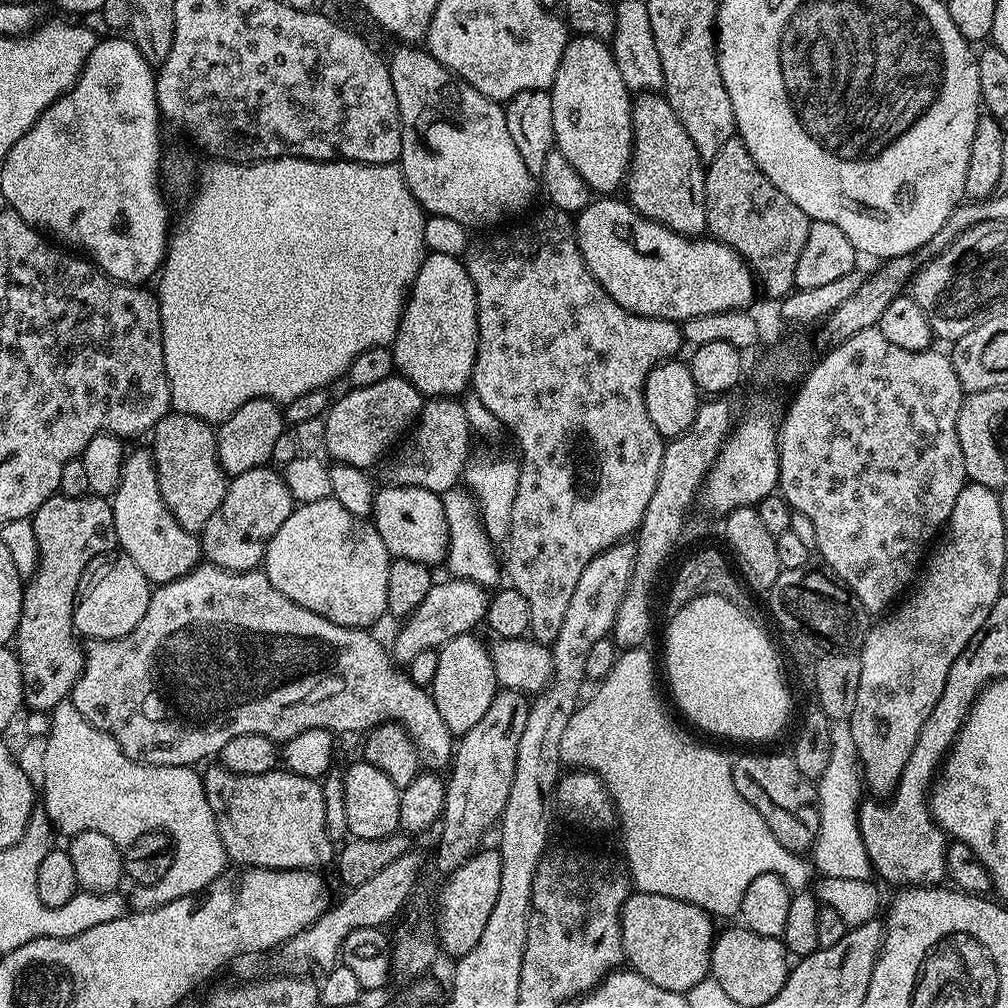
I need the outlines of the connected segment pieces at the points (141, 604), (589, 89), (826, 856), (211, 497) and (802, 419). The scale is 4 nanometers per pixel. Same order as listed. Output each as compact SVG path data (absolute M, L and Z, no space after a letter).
M120 554L117 557L109 566L108 573L88 593L85 591L72 609L73 629L81 637L88 636L89 641L117 640L130 634L130 630L142 622L150 606L153 585L149 584L146 574L142 574L142 570L138 570L128 556Z
M573 35L569 39L566 50L562 54L562 62L558 62L558 74L554 74L554 82L551 86L552 105L554 106L554 138L556 139L554 148L560 152L578 174L587 182L589 188L596 194L612 194L616 187L625 183L628 175L628 166L632 163L632 102L633 97L628 91L626 82L622 82L622 73L618 70L618 62L614 62L614 54L611 47L603 39L592 36Z
M847 722L832 725L830 762L815 781L818 806L818 834L810 849L810 860L815 871L826 878L858 878L872 880L872 863L862 846L856 813L862 799L862 769L854 746L854 734L850 734Z
M173 410L156 423L150 436L153 438L150 451L156 463L162 502L166 502L170 514L178 518L178 526L187 532L203 532L214 510L222 506L229 482L229 477L218 462L216 428L202 418Z
M879 327L856 332L854 338L846 338L846 342L842 342L837 348L825 351L821 355L824 357L807 369L806 375L795 389L796 397L788 404L784 421L781 419L778 424L776 445L780 467L779 495L784 497L793 512L801 512L806 514L806 518L810 518L814 525L815 551L820 552L821 558L828 563L827 571L855 596L865 613L887 613L901 599L902 593L913 583L925 559L926 549L939 537L947 524L954 510L954 502L958 502L958 494L968 480L962 446L958 442L958 414L966 393L958 382L958 374L954 374L951 355L944 353L943 356L936 351L902 350L902 346L894 346L894 342L890 342L890 338L886 338Z

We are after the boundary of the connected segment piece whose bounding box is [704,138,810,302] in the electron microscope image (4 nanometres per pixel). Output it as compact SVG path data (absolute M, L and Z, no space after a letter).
M738 138L728 140L712 160L704 174L704 205L707 231L711 239L730 246L752 269L759 287L773 302L794 288L794 270L802 246L806 246L809 218L754 162L750 150Z

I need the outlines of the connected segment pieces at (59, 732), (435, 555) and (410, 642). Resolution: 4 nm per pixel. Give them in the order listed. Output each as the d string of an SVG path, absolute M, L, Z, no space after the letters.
M71 699L58 702L58 706L54 706L50 713L52 725L48 731L48 741L46 742L46 778L42 785L42 808L48 813L48 817L52 819L53 829L57 833L65 832L65 837L71 838L77 836L79 832L86 830L98 830L98 834L106 834L106 838L113 840L120 849L129 848L138 838L142 838L142 834L147 832L166 832L172 837L172 865L166 877L166 885L168 884L168 892L156 892L160 890L152 890L148 896L147 903L155 906L165 904L171 900L177 900L179 896L187 896L190 892L201 892L206 886L210 886L215 882L223 872L229 867L230 861L226 850L222 846L222 838L218 834L218 822L214 818L214 810L210 810L210 802L206 802L206 790L204 789L204 781L201 773L195 767L189 766L162 766L161 764L140 764L137 760L131 760L123 750L118 746L118 742L110 734L106 734L102 730L98 730L93 724L88 722L72 705Z
M392 484L387 487L381 487L377 491L370 520L376 525L389 557L409 560L410 562L422 562L429 566L443 565L448 558L448 523L446 522L441 493L422 490L418 486Z
M447 578L441 582L433 583L430 594L422 598L422 603L418 610L414 610L410 615L403 617L400 633L396 636L396 641L390 644L390 655L397 665L406 666L422 650L437 650L444 647L446 642L450 642L459 636L467 636L476 627L485 623L484 615L488 609L490 599L489 589L481 584L475 584L469 580L458 580Z

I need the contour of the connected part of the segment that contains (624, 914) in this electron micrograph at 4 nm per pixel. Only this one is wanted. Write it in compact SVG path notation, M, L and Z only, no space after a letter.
M633 891L620 911L620 933L622 934L622 946L624 947L624 960L627 961L627 963L632 963L629 964L631 971L642 974L642 978L646 978L650 982L654 982L654 986L662 986L662 990L683 992L686 994L694 986L698 986L698 982L709 979L710 969L712 967L712 941L714 939L712 923L714 923L714 920L710 913L706 910L702 910L698 906L694 906L690 902L682 902L678 898L666 898L662 894Z

